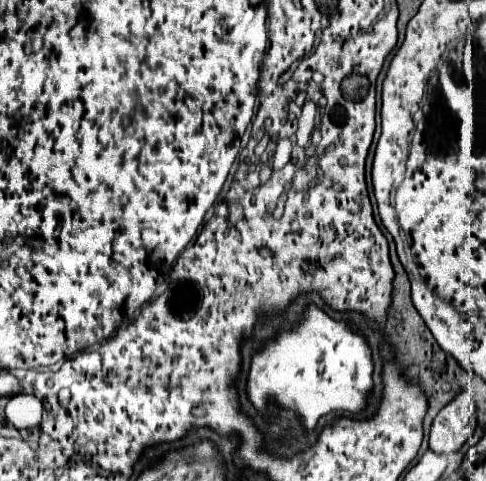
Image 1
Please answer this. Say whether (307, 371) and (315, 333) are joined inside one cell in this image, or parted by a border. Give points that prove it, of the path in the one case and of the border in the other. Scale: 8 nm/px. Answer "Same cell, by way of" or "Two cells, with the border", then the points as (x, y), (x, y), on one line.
Same cell, by way of (310, 352)

